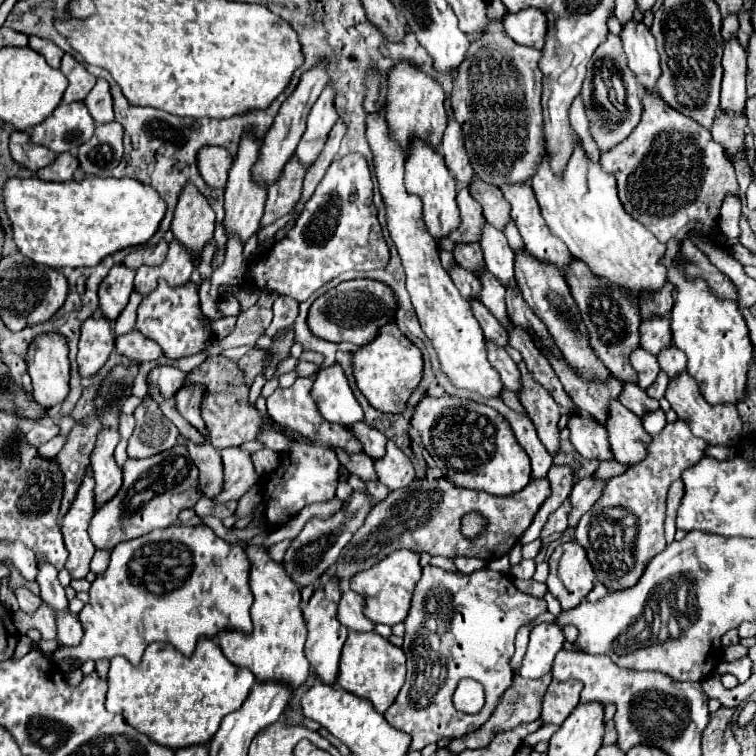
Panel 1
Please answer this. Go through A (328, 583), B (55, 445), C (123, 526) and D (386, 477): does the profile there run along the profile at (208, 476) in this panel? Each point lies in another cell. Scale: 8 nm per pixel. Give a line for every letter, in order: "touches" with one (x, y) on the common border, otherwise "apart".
A: apart
B: apart
C: touches (196, 467)
D: apart

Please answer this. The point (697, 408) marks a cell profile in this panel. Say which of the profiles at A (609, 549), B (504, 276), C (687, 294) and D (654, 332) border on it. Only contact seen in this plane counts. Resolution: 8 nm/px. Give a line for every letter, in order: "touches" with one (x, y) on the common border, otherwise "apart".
A: touches (692, 432)
B: apart
C: touches (702, 394)
D: apart

